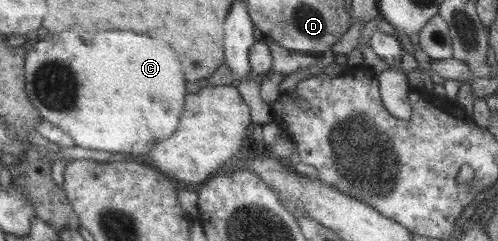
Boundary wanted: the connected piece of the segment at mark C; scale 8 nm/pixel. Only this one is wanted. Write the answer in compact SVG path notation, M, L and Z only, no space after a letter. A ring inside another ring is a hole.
M71 31L47 35L45 41L37 41L24 57L25 93L42 119L68 133L79 147L144 155L155 143L171 137L178 126L187 93L183 69L165 41L131 31L109 31L107 35L109 39L103 45L85 45Z

